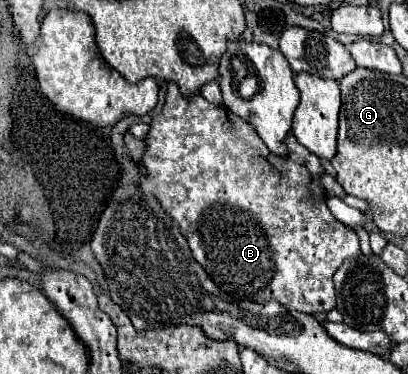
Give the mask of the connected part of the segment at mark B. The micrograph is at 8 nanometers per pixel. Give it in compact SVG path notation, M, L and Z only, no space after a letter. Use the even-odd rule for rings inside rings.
M169 82L167 96L165 96L165 106L163 106L161 114L151 120L151 128L149 128L147 136L143 138L143 144L145 144L145 152L143 152L143 158L137 162L137 166L145 168L147 174L139 176L141 190L145 194L151 194L153 198L157 198L157 202L161 204L161 208L173 218L173 222L179 226L181 234L187 238L189 248L193 252L193 258L203 266L203 270L209 274L209 278L219 286L219 290L225 296L229 296L231 300L251 300L255 304L267 304L267 302L275 300L285 310L299 310L299 312L307 312L307 314L329 312L329 310L335 308L333 274L339 270L339 266L347 258L355 258L359 254L359 236L349 226L337 222L333 218L333 214L329 212L329 208L327 208L327 194L325 194L325 188L321 184L325 168L321 166L321 162L319 162L317 156L313 156L309 150L305 150L305 146L301 146L295 140L295 136L293 136L291 130L289 130L289 134L287 134L287 138L283 142L287 146L287 150L289 150L287 156L277 156L277 154L273 154L265 146L265 142L257 136L257 130L245 118L233 114L225 106L211 104L201 94L183 96L183 92L177 88L177 84Z

